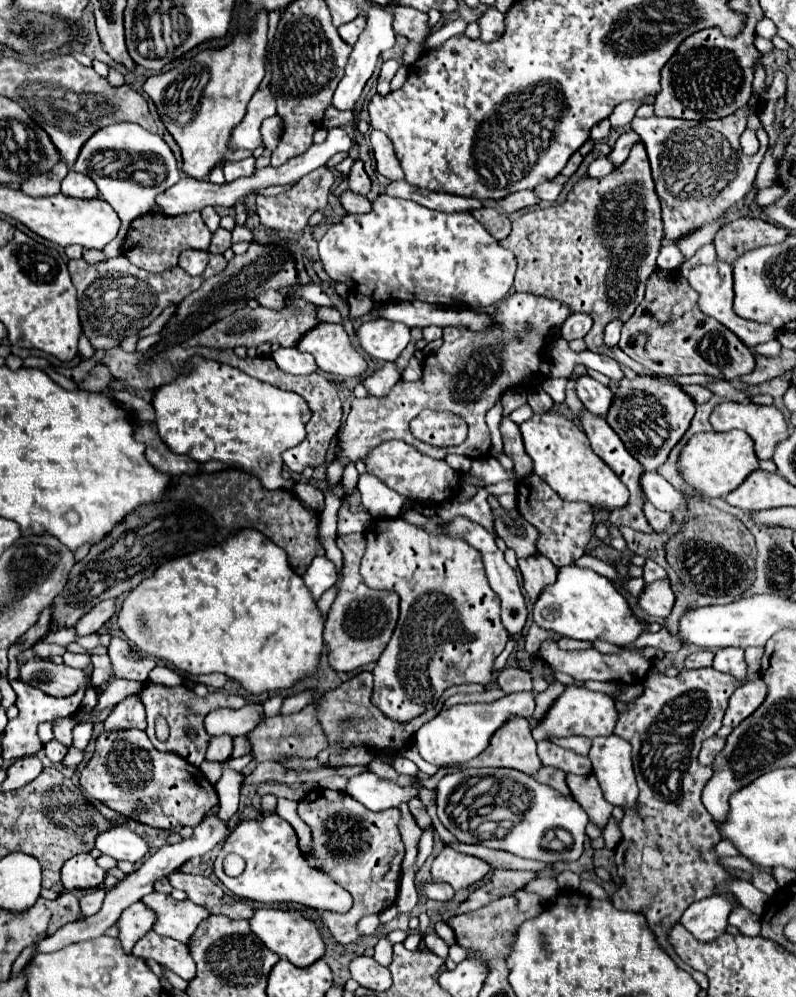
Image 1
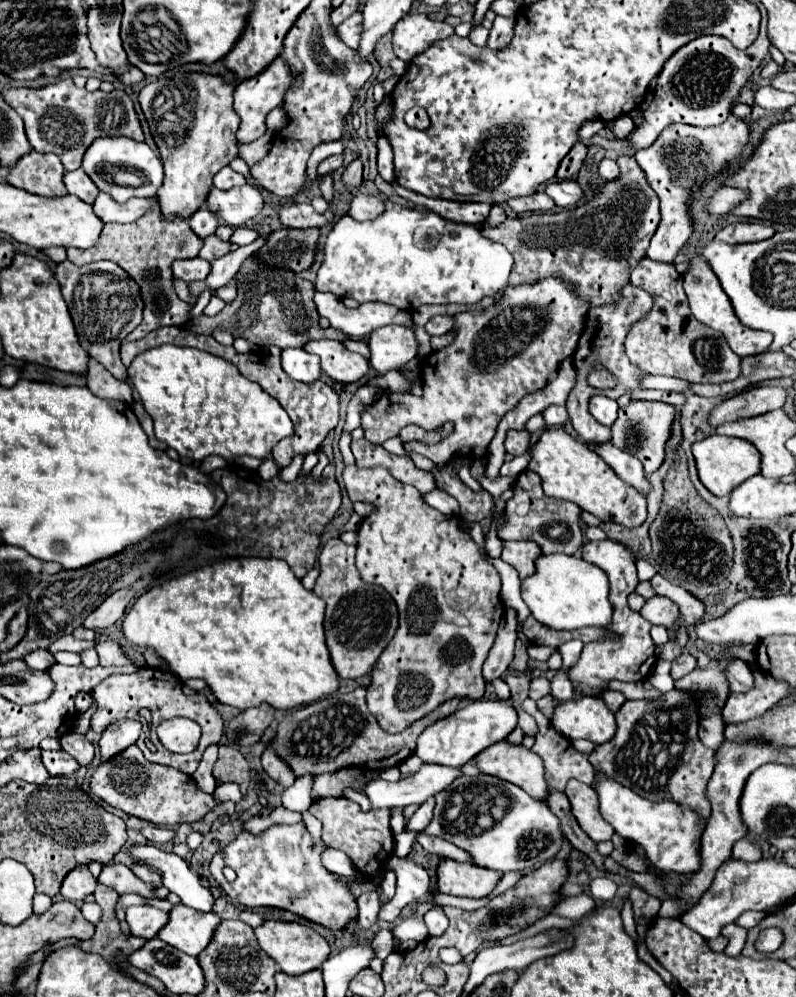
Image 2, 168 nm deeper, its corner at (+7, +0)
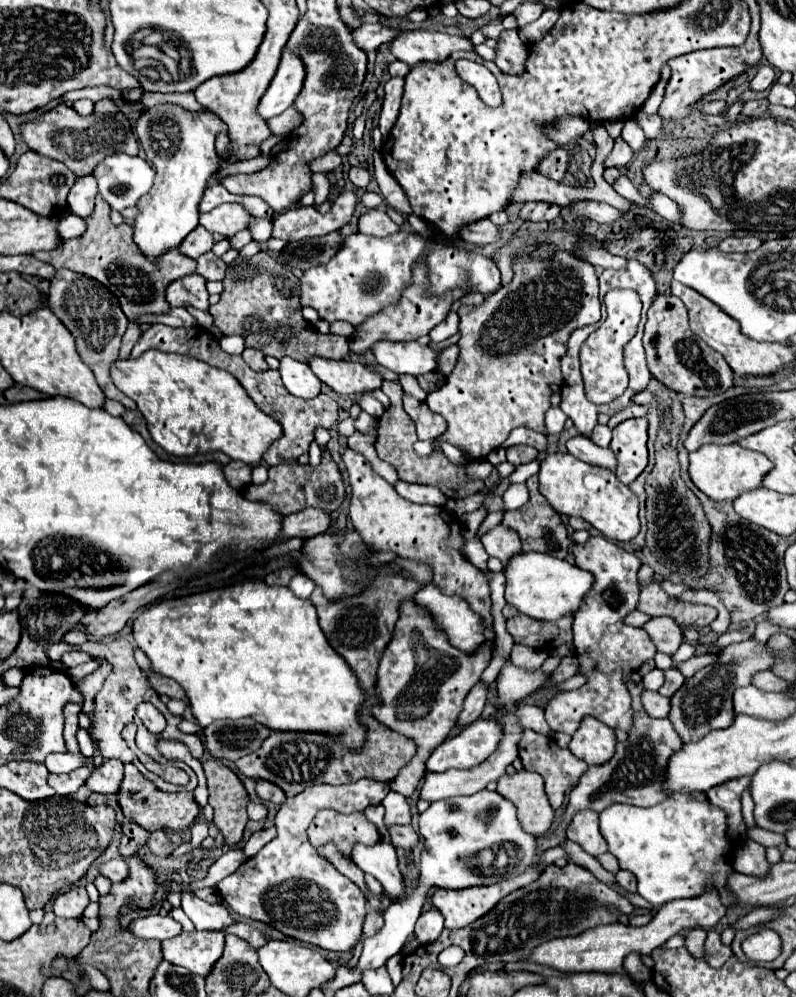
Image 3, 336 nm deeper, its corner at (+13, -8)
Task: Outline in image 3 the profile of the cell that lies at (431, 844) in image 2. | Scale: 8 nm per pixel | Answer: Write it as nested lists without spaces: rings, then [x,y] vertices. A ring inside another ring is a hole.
[[[390,826],[388,828],[392,836],[392,844],[404,850],[412,850],[418,844],[418,834],[414,832],[412,826]]]

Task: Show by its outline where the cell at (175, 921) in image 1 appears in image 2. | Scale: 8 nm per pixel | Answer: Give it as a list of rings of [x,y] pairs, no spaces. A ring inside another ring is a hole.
[[[178,902],[172,906],[170,918],[166,926],[158,932],[158,938],[190,956],[198,956],[212,940],[212,932],[218,924],[220,918],[214,912],[202,914]]]

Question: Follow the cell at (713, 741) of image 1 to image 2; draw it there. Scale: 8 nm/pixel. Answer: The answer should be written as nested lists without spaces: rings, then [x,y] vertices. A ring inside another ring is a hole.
[[[712,660],[708,668],[696,668],[694,672],[682,676],[676,680],[676,688],[694,692],[700,704],[702,720],[700,720],[700,730],[698,736],[704,746],[716,750],[724,742],[724,720],[722,720],[722,706],[728,698],[728,682],[726,676],[722,674],[724,668]]]

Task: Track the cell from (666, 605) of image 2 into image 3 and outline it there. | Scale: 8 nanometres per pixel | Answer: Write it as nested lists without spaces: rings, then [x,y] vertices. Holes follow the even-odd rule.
[[[668,616],[652,618],[644,628],[650,634],[652,642],[656,644],[658,652],[664,652],[668,656],[674,656],[676,650],[680,648],[680,644],[684,642],[680,626],[672,618],[668,618]]]

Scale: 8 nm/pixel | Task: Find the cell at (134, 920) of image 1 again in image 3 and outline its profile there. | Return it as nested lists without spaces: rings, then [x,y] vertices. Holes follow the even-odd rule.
[[[150,914],[150,916],[144,916],[144,918],[136,918],[130,924],[130,932],[134,936],[138,936],[138,938],[166,940],[166,938],[174,938],[176,934],[180,934],[182,932],[182,926],[172,916]]]

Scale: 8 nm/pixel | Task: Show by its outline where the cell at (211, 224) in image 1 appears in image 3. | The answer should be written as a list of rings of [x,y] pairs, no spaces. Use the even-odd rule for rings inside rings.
[[[198,226],[198,228],[194,228],[194,230],[182,240],[182,244],[180,244],[178,250],[180,250],[184,256],[196,260],[196,258],[200,258],[204,252],[212,250],[212,246],[214,246],[212,234],[210,234],[204,226]]]

